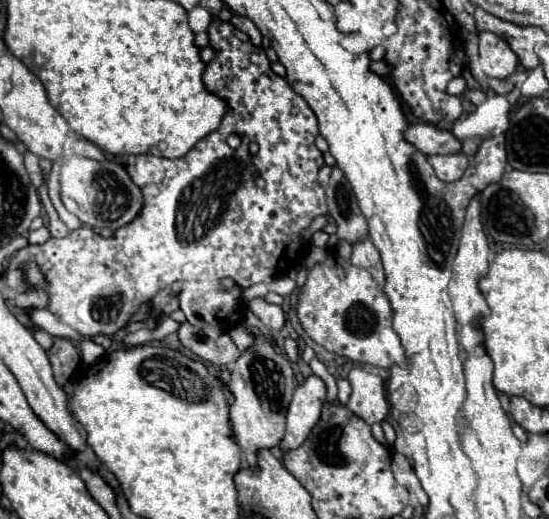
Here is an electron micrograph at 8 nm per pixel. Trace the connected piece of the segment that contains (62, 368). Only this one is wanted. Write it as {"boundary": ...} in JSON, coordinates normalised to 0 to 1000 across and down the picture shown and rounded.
{"boundary":[[[100,651],[100,663],[86,678],[86,686],[89,686],[89,697],[97,705],[100,736],[107,744],[115,744],[129,728],[129,721],[137,717],[137,709],[144,705],[144,694],[148,694],[140,671],[122,651]]]}

